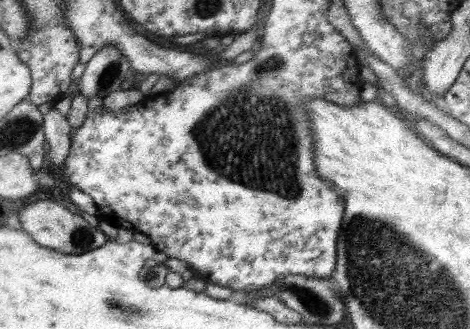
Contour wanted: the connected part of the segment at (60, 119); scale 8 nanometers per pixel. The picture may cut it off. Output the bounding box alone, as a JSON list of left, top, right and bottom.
[43,106,72,167]

